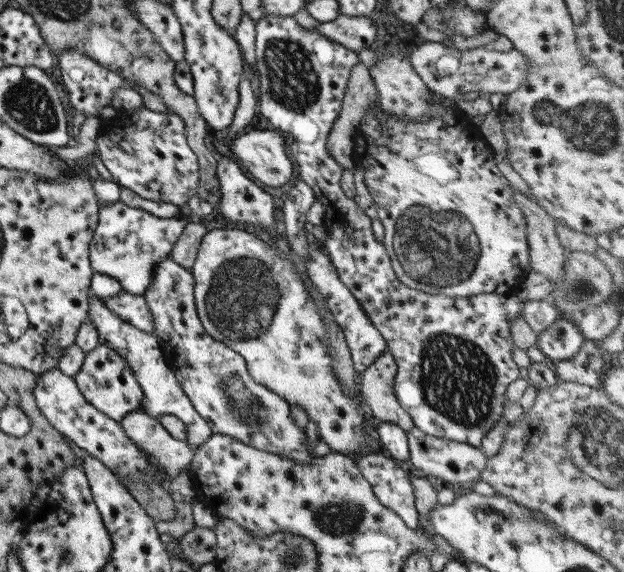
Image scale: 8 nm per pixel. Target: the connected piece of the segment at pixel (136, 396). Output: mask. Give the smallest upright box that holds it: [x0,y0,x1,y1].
[73,344,144,422]

